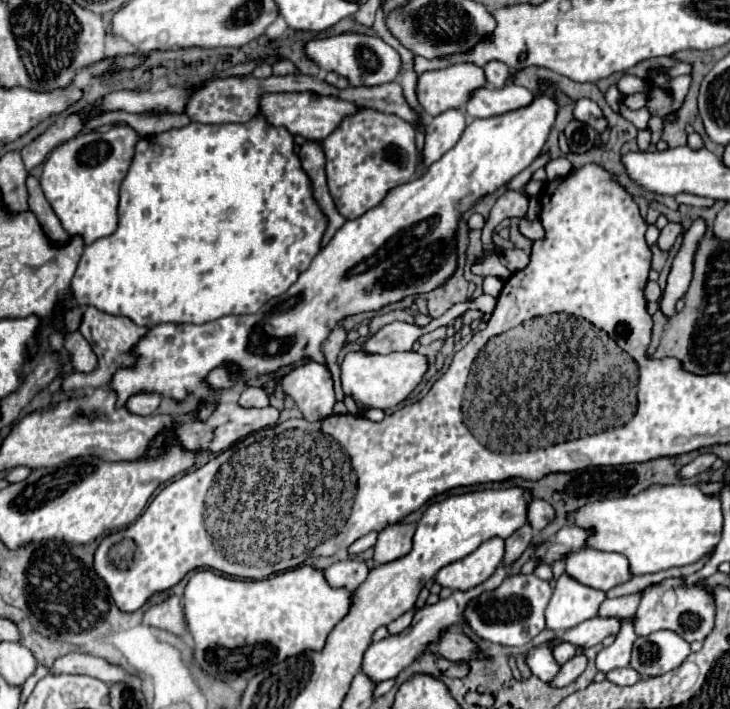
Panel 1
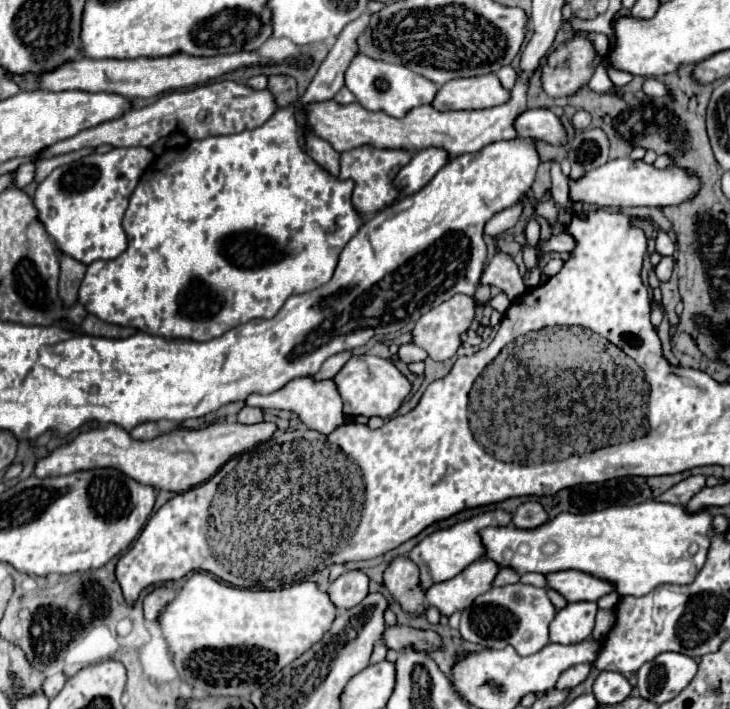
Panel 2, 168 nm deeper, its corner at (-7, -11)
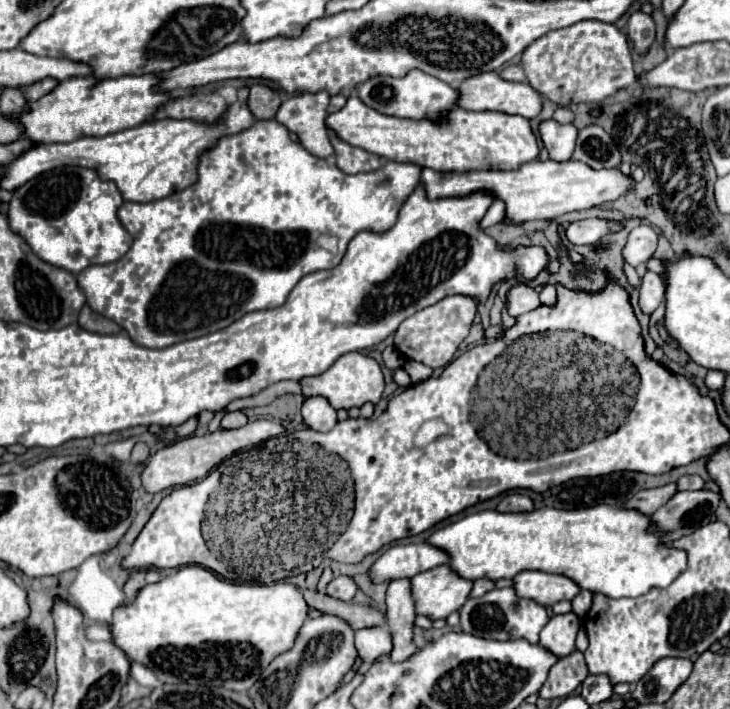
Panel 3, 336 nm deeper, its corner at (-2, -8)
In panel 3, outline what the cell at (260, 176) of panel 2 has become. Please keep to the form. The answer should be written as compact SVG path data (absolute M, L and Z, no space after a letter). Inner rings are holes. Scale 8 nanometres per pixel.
M256 119L248 129L240 131L240 133L234 133L234 135L220 137L214 147L210 147L208 151L204 151L198 157L198 181L192 183L190 187L186 187L182 191L176 191L176 193L172 193L164 199L150 201L150 203L126 201L118 209L118 219L126 227L126 231L134 237L132 247L128 249L128 253L120 261L114 261L114 263L108 263L108 265L90 265L88 269L84 269L78 275L78 285L84 291L86 301L88 301L92 311L116 321L120 327L124 327L128 331L132 341L142 345L142 347L164 349L164 347L170 347L170 345L180 343L180 341L196 339L196 337L202 337L202 335L208 335L208 333L214 333L214 331L220 331L220 329L228 327L230 323L234 323L236 319L240 319L242 315L246 315L250 311L280 307L286 301L288 293L294 289L294 285L304 275L310 275L310 273L320 271L320 269L334 269L340 263L340 259L346 251L346 245L350 243L350 239L358 231L364 231L364 229L386 231L386 229L390 229L394 225L394 221L398 219L398 211L402 209L404 201L408 199L408 195L418 185L420 175L422 175L420 165L398 163L398 161L386 161L380 169L370 171L370 173L356 173L356 175L342 173L332 161L318 159L318 157L310 155L300 143L292 141L290 131L282 123L278 123L276 119ZM322 235L336 235L338 237L336 247L328 249L328 243L322 241Z

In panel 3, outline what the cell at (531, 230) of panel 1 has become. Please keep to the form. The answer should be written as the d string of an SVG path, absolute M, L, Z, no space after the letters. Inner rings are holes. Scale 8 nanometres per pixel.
M584 219L584 221L574 221L566 227L566 239L572 245L592 245L610 231L618 231L618 229L620 229L620 221Z

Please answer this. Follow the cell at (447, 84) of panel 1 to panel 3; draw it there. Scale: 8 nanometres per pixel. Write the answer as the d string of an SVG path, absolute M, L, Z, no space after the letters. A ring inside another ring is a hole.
M488 71L474 75L466 81L462 81L458 87L458 99L456 105L462 109L472 109L472 111L504 111L504 113L518 113L524 115L526 119L532 119L540 113L542 109L542 97L536 93L528 83L510 83L504 81L498 73Z

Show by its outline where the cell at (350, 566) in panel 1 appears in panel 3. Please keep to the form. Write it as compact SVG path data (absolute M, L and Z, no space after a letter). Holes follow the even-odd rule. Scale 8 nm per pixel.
M348 575L334 577L326 587L326 593L334 599L340 599L340 601L350 601L356 595L356 591L358 591L358 585Z

